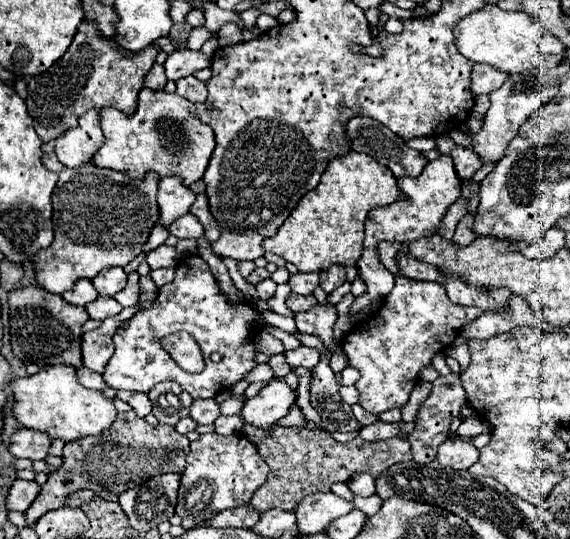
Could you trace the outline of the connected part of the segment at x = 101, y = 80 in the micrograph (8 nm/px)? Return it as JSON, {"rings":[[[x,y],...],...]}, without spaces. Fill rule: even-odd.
{"rings":[[[79,24],[79,30],[63,58],[47,72],[29,78],[25,102],[39,138],[43,142],[57,140],[67,132],[67,128],[77,124],[83,112],[91,108],[117,108],[125,114],[133,114],[137,108],[137,94],[143,88],[145,74],[151,70],[157,52],[155,46],[147,46],[135,52],[133,58],[123,58],[115,40],[101,38],[95,24]]]}

